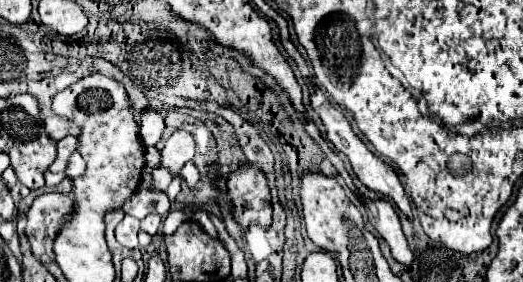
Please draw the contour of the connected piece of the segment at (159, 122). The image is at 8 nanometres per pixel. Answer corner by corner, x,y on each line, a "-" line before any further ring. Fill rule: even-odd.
144,108
140,112
140,138
144,146
154,146
162,138
164,130
166,130
166,122
162,112
154,108

